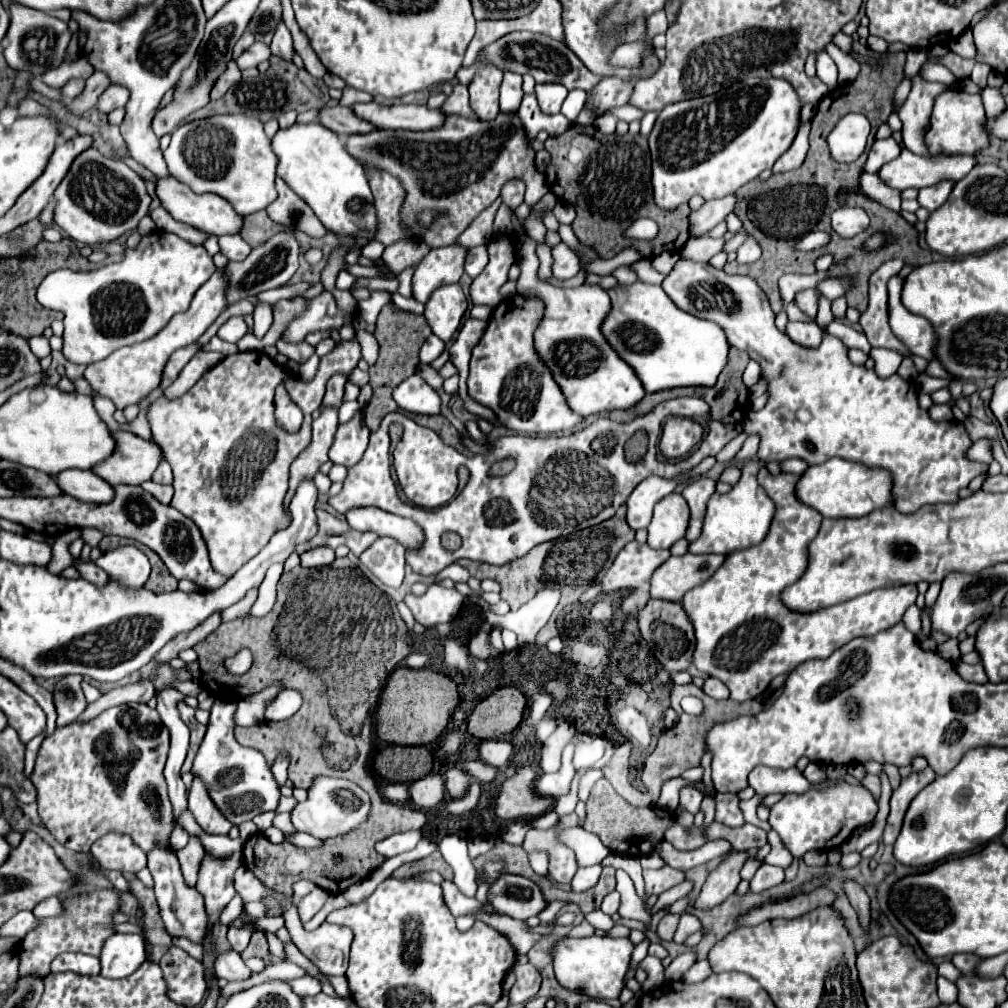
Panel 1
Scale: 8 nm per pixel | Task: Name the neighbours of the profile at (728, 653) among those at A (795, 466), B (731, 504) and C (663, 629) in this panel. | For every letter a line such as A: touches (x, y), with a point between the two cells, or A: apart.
A: touches (790, 472)
B: touches (772, 516)
C: touches (692, 627)

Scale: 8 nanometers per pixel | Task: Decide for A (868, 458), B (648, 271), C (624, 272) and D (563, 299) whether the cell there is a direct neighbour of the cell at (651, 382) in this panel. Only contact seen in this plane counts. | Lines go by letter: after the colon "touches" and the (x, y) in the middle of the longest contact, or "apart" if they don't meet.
A: touches (695, 316)
B: touches (648, 282)
C: touches (628, 284)
D: touches (614, 349)

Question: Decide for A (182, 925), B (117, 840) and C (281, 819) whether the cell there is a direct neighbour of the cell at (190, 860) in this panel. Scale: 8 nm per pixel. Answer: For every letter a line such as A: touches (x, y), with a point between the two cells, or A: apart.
A: touches (181, 871)
B: apart
C: apart

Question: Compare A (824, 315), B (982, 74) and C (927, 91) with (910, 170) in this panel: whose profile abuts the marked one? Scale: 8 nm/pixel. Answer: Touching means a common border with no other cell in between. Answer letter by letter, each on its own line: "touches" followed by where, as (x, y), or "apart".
A: apart
B: apart
C: touches (914, 152)

